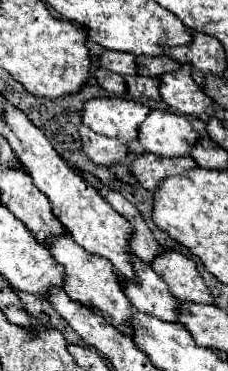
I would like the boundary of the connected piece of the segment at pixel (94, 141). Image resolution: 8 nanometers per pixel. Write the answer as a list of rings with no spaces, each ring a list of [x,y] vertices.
[[[79,126],[79,138],[83,152],[99,166],[109,166],[113,162],[119,162],[127,154],[125,142],[119,142],[117,138],[99,136],[87,126]]]

